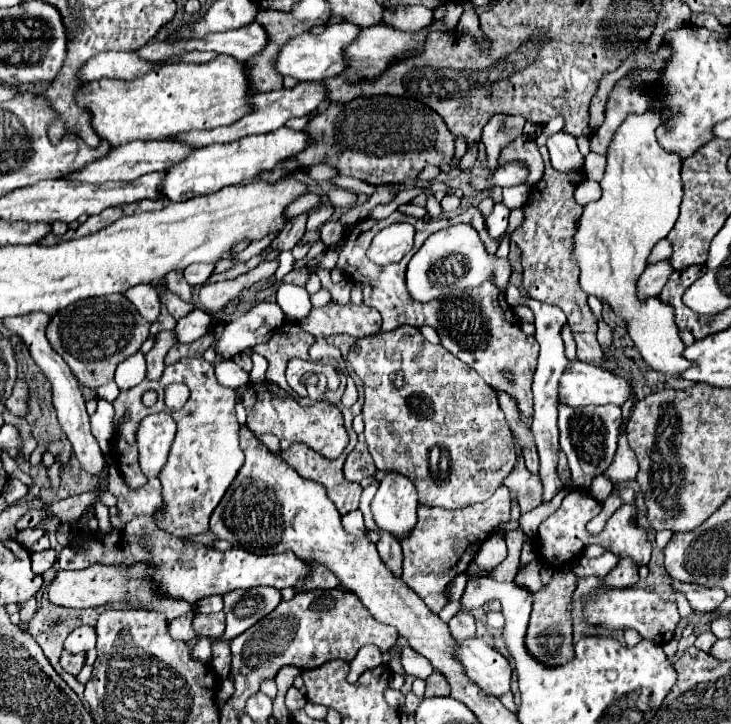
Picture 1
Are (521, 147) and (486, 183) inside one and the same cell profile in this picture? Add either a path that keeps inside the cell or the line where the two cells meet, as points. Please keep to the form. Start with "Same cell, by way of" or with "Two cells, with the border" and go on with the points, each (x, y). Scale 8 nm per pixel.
Two cells, with the border (497, 168), (506, 166), (506, 164), (511, 164), (512, 162), (521, 162), (528, 169), (528, 177), (526, 178), (526, 181), (524, 183)

